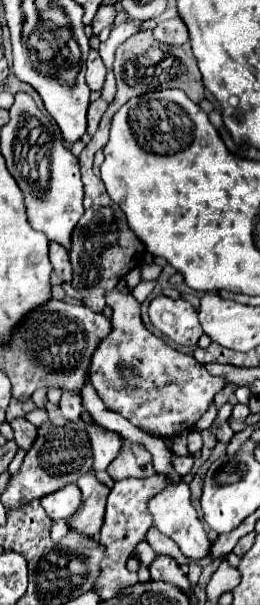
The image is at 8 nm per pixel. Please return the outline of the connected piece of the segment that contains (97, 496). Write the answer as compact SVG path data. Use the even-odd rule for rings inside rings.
M94 471L80 477L78 487L82 491L82 505L70 519L66 519L66 525L68 529L84 537L94 537L96 533L100 533L100 527L102 527L104 501L108 499L108 487L94 477Z

